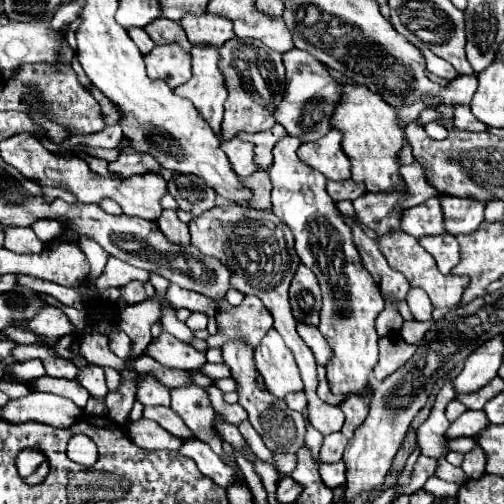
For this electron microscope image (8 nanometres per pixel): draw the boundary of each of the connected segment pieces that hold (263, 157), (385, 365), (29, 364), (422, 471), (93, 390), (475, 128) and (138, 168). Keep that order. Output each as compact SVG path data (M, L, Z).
M275 123L269 130L255 133L255 135L240 132L237 137L242 140L246 140L248 139L247 137L250 137L250 140L246 141L252 142L255 145L255 163L259 163L261 169L267 169L267 167L273 163L271 149L273 149L273 145L275 145L283 135L287 135L285 129L283 129L283 125Z
M399 333L379 337L379 363L375 367L375 377L381 381L383 377L389 377L393 371L403 367L407 359L413 357L417 351L417 345L407 345Z
M29 359L23 363L11 365L11 373L17 377L17 381L27 383L27 379L37 379L37 377L45 375L45 369L43 369L43 363L39 359Z
M421 455L417 459L417 463L415 463L415 469L413 469L413 475L411 475L411 483L407 487L403 487L403 493L415 493L417 489L421 489L425 485L425 481L435 475L435 471L437 471L437 459Z
M90 364L85 369L79 370L77 380L93 397L105 398L109 391L104 370L97 365Z
M456 105L453 119L454 127L459 130L470 132L481 132L487 129L485 124L481 123L471 113L469 105Z
M127 147L127 149L121 149L117 161L109 163L109 171L119 173L123 177L131 177L131 175L143 175L147 171L159 171L159 163L155 163L151 155L139 153L133 147Z

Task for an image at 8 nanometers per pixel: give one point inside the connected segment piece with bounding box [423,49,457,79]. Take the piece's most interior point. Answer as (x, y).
(437, 66)

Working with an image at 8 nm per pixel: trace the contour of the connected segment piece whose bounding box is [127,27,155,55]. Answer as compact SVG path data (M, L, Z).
M131 27L131 29L127 29L127 35L133 39L133 43L139 47L139 51L141 51L143 55L147 55L147 53L155 47L155 43L151 43L151 37L149 37L141 27Z

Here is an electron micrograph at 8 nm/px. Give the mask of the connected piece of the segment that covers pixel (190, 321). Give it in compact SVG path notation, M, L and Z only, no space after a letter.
M192 312L185 323L192 331L204 330L207 329L208 318L205 314Z

